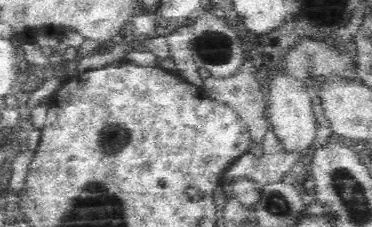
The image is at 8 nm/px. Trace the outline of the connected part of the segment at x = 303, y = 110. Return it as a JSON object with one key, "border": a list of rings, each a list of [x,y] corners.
{"border":[[[278,75],[278,77],[270,79],[268,89],[267,117],[271,131],[274,132],[276,138],[284,145],[286,152],[300,154],[303,161],[308,161],[308,157],[313,151],[312,143],[316,141],[318,125],[313,113],[311,98],[304,83],[295,81],[293,77],[287,77],[287,75]]]}

